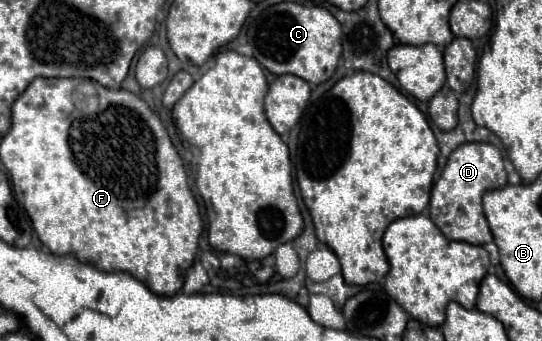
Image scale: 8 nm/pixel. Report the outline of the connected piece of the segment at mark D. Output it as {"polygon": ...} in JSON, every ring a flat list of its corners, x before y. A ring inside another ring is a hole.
{"polygon":[[462,143,450,153,440,179,432,187,430,219,448,239,466,241,472,245,486,245,493,238,484,217,482,195,490,189,500,189,504,185,506,171,502,163,502,153,490,143]]}

